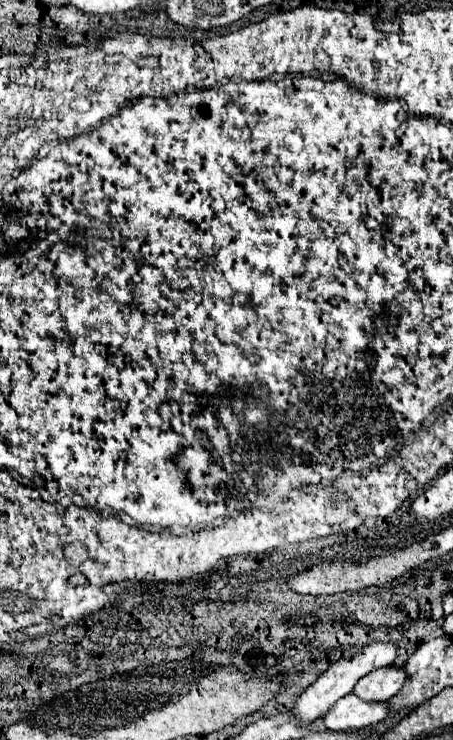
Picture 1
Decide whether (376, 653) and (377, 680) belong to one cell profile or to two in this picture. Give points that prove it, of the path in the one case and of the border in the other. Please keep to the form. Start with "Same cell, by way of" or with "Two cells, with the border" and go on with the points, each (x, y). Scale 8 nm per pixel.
Two cells, with the border (352, 694), (356, 683), (362, 677), (365, 677), (372, 671), (376, 671), (376, 669), (393, 666)

